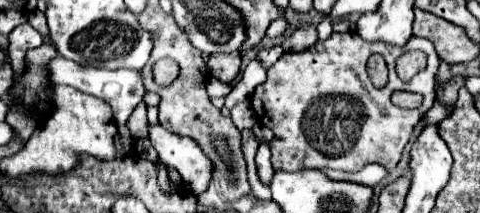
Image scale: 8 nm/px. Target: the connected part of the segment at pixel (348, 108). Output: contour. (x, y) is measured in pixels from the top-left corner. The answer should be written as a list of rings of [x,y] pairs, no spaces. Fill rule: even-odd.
[[[348,31],[332,33],[330,39],[316,41],[306,51],[284,53],[268,69],[268,79],[250,97],[258,121],[274,131],[274,139],[270,141],[272,167],[278,167],[278,171],[338,169],[356,173],[368,163],[380,163],[392,171],[402,157],[404,145],[410,141],[414,125],[434,105],[436,71],[438,55],[434,45],[422,37],[412,37],[406,47],[390,47],[368,43],[356,31]],[[414,49],[428,55],[428,67],[416,79],[402,81],[396,75],[396,59]],[[374,53],[380,53],[390,69],[390,81],[382,89],[376,89],[366,73],[366,61]],[[396,89],[422,89],[424,103],[419,109],[409,110],[392,105],[390,95]]]

